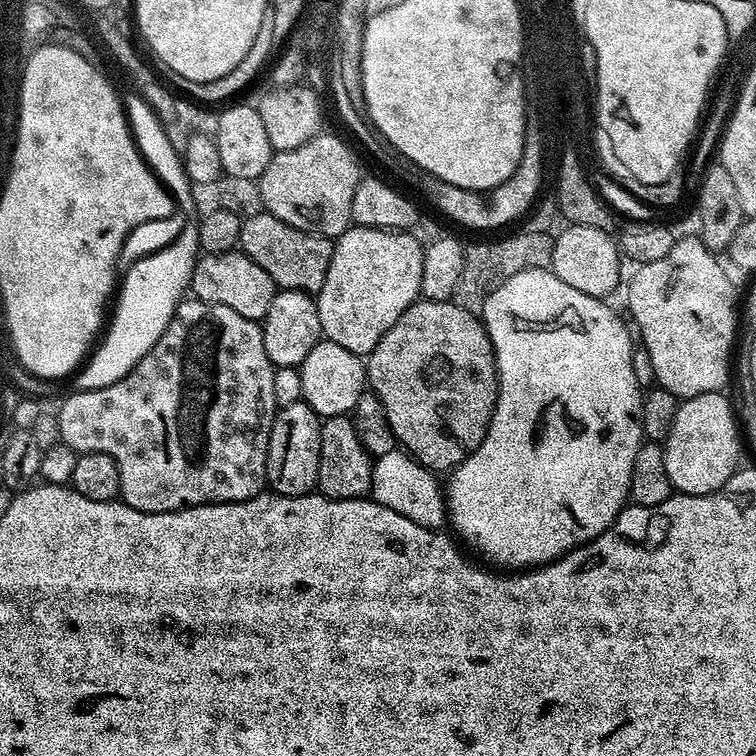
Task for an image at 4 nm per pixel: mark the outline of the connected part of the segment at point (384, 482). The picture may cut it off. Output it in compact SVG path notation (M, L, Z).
M394 447L390 454L373 459L370 496L386 506L386 510L394 510L394 514L402 514L402 518L410 518L410 522L418 522L418 526L440 530L446 524L446 492L441 481L439 484L436 480L439 480L437 473L423 468L407 452Z

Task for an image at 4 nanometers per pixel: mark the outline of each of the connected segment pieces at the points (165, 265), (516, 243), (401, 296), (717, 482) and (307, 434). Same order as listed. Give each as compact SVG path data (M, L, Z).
M185 223L172 244L141 258L123 273L122 283L118 288L120 301L116 304L116 313L113 316L111 313L110 323L107 325L108 333L106 328L103 333L104 341L102 336L94 351L87 357L86 363L75 373L75 387L79 391L94 390L110 386L110 382L118 382L118 378L125 376L152 349L154 342L158 342L174 310L189 291L199 247L196 224Z
M519 230L505 240L492 240L489 244L464 244L464 265L462 275L458 278L458 286L454 286L452 300L467 312L477 314L484 311L484 299L502 282L506 282L514 274L534 270L547 269L552 263L553 237L547 231L528 232Z
M350 226L343 234L335 237L330 270L326 270L326 282L322 282L320 291L314 296L323 339L338 342L338 346L343 346L354 355L367 358L374 346L378 346L382 334L386 334L386 330L390 330L390 326L402 318L409 306L421 299L425 245L419 244L412 234L408 230Z
M719 391L690 396L676 409L674 426L670 426L670 434L667 440L663 441L662 447L666 458L666 474L670 474L670 482L677 493L701 496L717 492L741 467L742 432L738 427L737 413L736 416L732 413L732 404L724 395L723 391Z
M303 402L277 411L270 430L266 458L266 484L271 491L280 496L307 496L317 487L321 423L321 417L316 415L309 404Z

